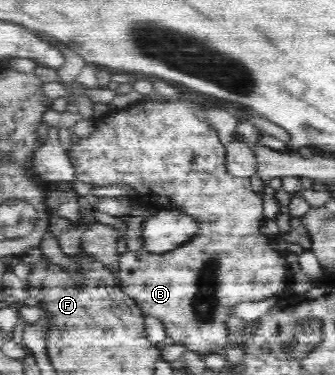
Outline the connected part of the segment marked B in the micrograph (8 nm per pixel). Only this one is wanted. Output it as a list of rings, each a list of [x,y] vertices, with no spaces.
[[[137,101],[132,102],[128,108],[118,109],[114,112],[109,112],[104,116],[94,120],[94,131],[86,137],[80,137],[76,143],[71,143],[68,147],[67,155],[72,164],[73,177],[90,185],[90,187],[106,187],[107,185],[116,185],[116,183],[130,185],[135,191],[134,200],[142,204],[144,207],[156,207],[157,209],[174,208],[175,210],[184,210],[198,218],[201,222],[200,234],[194,235],[190,241],[186,241],[182,245],[175,247],[167,252],[156,253],[150,251],[144,247],[136,250],[127,250],[122,253],[118,253],[117,273],[124,290],[128,295],[132,295],[134,300],[140,304],[142,310],[146,315],[152,315],[164,325],[166,331],[165,337],[168,337],[174,345],[179,347],[186,347],[188,351],[193,351],[200,355],[202,359],[206,359],[208,355],[212,353],[223,354],[224,349],[229,343],[231,343],[231,336],[226,332],[225,322],[228,319],[227,307],[232,303],[238,303],[238,301],[264,301],[264,299],[270,299],[270,297],[285,295],[287,290],[294,285],[292,283],[292,277],[288,275],[288,269],[286,269],[286,263],[284,263],[284,257],[280,253],[276,253],[276,250],[270,249],[266,243],[269,243],[270,239],[265,235],[258,232],[258,227],[262,225],[264,216],[262,214],[263,198],[261,194],[256,193],[250,184],[250,180],[247,177],[234,177],[228,175],[224,169],[224,153],[226,147],[224,147],[218,138],[216,130],[212,130],[208,127],[208,124],[204,122],[204,110],[201,110],[199,105],[193,105],[193,103],[184,103],[184,101],[176,101],[170,104],[162,104],[159,102],[146,102]]]

